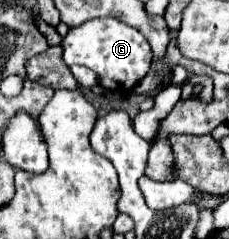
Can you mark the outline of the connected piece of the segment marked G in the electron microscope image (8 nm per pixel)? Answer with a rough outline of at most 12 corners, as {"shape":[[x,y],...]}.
{"shape":[[115,17],[63,37],[67,67],[101,87],[131,91],[149,73],[147,39]]}

